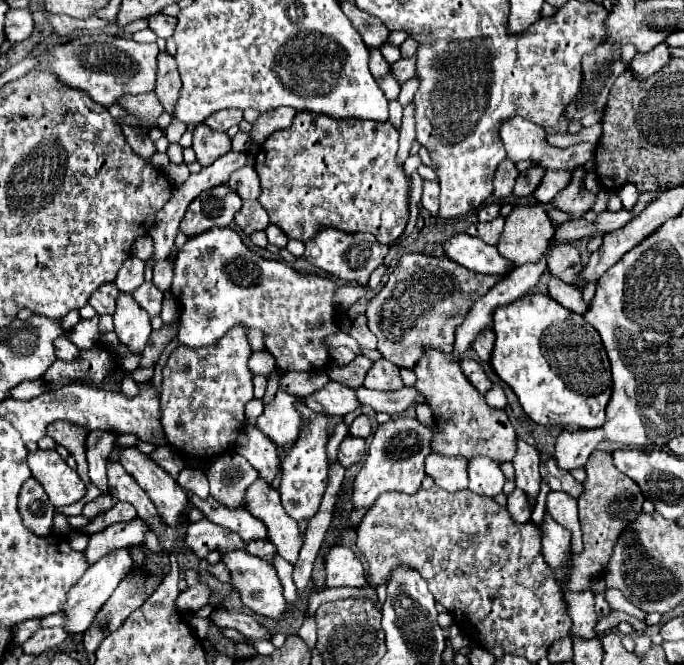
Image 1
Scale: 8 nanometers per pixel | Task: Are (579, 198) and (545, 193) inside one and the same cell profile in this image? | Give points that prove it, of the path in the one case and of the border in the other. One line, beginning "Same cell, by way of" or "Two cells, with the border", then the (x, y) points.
Two cells, with the border (552, 202), (552, 199), (570, 184), (573, 170)

